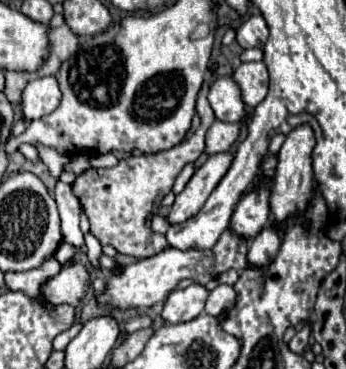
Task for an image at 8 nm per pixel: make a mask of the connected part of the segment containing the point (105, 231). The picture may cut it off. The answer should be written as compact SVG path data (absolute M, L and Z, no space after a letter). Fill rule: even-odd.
M205 80L196 100L196 113L201 119L201 124L179 146L173 146L171 150L163 150L153 156L147 156L147 154L129 156L121 160L115 168L91 168L73 180L71 190L79 198L79 204L89 218L91 234L101 244L109 244L119 254L127 254L137 260L151 258L171 248L163 234L151 234L149 218L157 212L163 196L171 192L175 176L181 172L181 168L197 160L205 148L205 132L215 121L207 100L209 86L211 86L211 80Z

